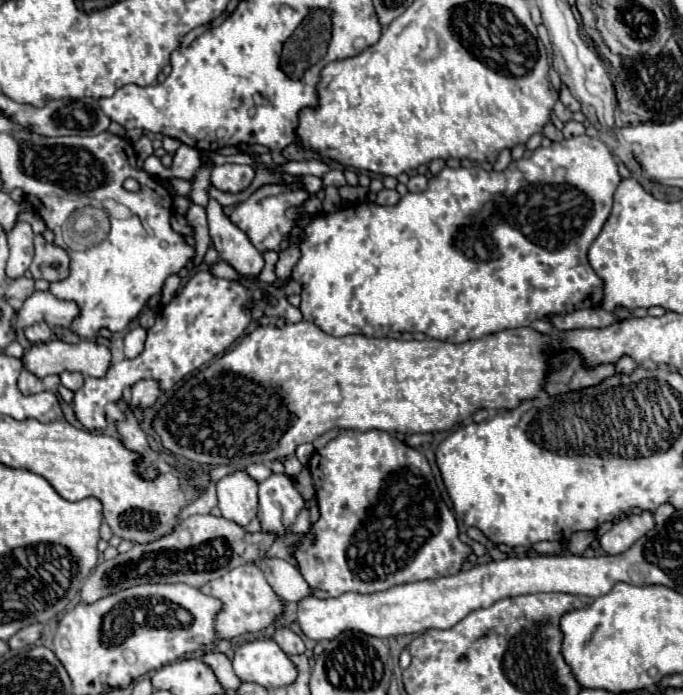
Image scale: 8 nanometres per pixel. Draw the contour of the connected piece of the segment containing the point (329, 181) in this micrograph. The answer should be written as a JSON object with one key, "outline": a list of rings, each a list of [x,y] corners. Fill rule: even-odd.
{"outline":[[[329,170],[327,174],[321,176],[321,182],[323,182],[325,188],[327,188],[327,186],[335,186],[335,188],[339,188],[339,186],[345,186],[345,184],[347,184],[347,182],[345,182],[345,176],[343,176],[341,170]]]}

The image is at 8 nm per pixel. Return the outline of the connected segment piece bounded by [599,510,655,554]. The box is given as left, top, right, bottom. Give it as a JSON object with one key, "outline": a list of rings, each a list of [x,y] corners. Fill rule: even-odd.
{"outline":[[[647,510],[643,514],[639,514],[639,516],[623,518],[617,524],[613,524],[613,528],[599,538],[601,548],[607,554],[621,554],[623,550],[629,550],[653,526],[655,526],[653,514],[647,512]]]}

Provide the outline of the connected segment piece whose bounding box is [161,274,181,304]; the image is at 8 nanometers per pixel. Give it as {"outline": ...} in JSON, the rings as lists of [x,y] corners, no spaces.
{"outline":[[[171,274],[171,276],[167,278],[167,282],[165,282],[165,286],[163,286],[161,304],[167,304],[167,302],[173,298],[173,294],[175,294],[177,288],[179,288],[179,284],[181,284],[181,276],[179,276],[179,274]]]}

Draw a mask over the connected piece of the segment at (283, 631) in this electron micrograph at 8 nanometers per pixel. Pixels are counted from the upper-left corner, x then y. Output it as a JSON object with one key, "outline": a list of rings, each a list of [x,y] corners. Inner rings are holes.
{"outline":[[[279,626],[279,628],[275,628],[273,640],[275,640],[275,642],[281,646],[281,650],[283,650],[285,654],[289,654],[289,656],[293,656],[293,654],[303,654],[303,652],[305,652],[305,644],[303,644],[301,636],[295,634],[289,626]]]}

